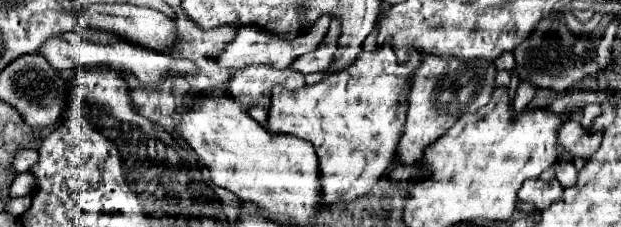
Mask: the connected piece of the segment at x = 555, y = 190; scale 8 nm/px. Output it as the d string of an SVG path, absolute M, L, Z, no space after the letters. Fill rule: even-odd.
M525 180L525 184L519 188L517 198L523 202L531 202L537 208L545 210L549 204L557 202L557 198L561 198L563 188L557 180L551 182L543 182L543 180Z

